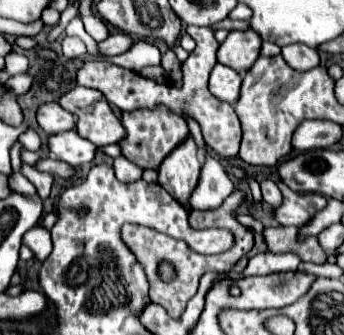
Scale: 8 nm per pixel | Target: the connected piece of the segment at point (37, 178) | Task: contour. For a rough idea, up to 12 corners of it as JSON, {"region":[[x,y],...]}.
{"region":[[23,164],[23,174],[44,201],[51,192],[53,176]]}

